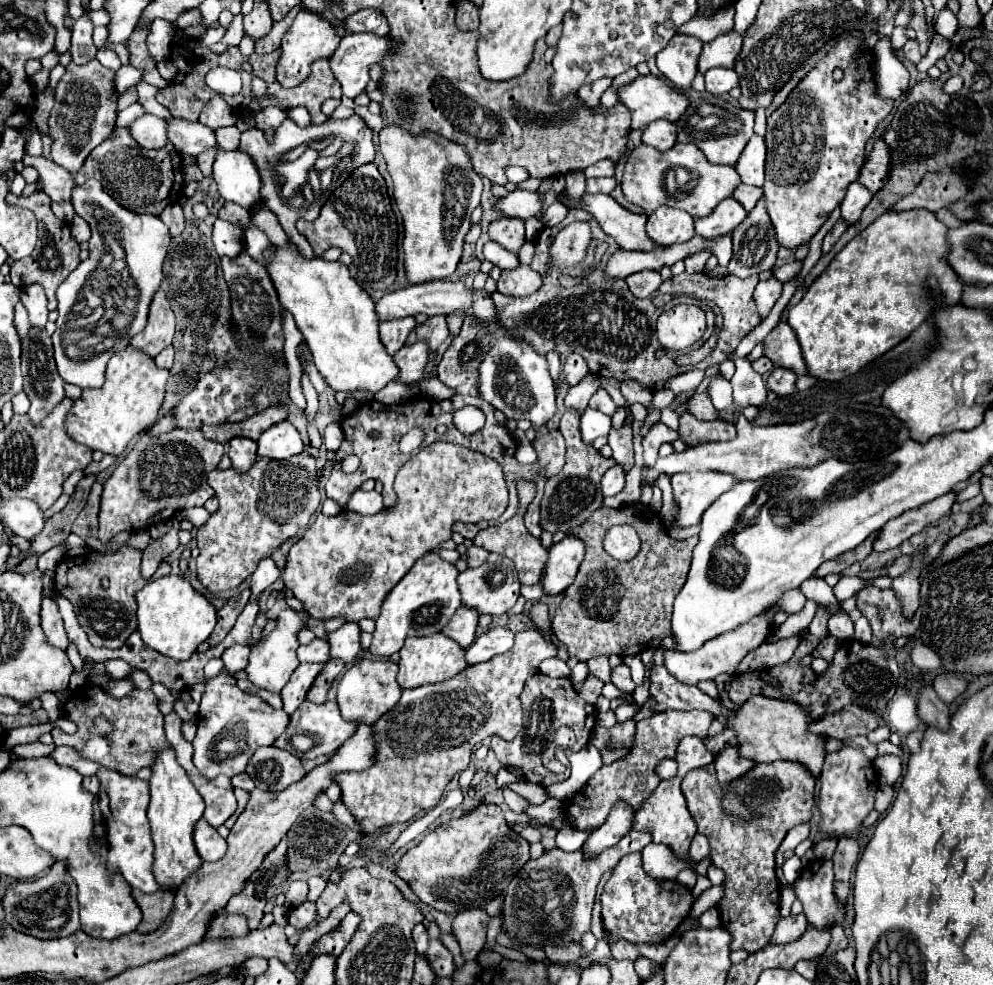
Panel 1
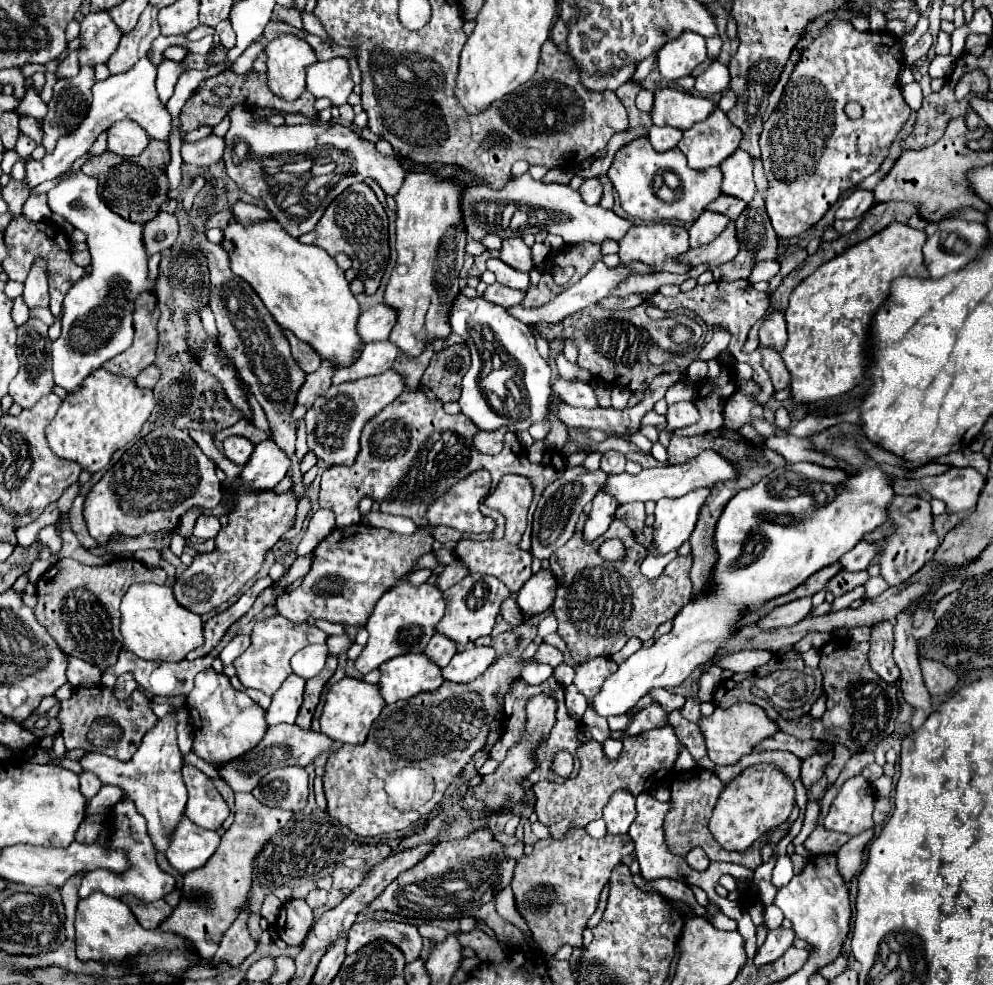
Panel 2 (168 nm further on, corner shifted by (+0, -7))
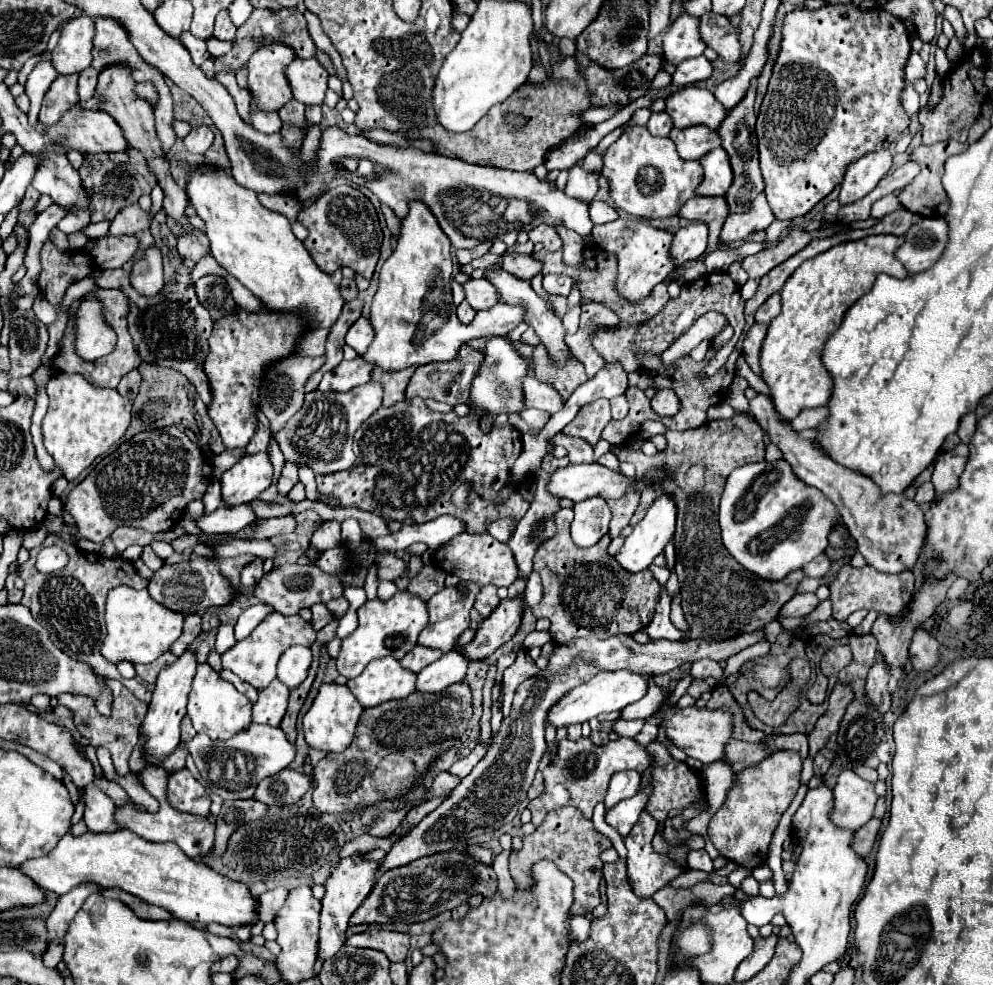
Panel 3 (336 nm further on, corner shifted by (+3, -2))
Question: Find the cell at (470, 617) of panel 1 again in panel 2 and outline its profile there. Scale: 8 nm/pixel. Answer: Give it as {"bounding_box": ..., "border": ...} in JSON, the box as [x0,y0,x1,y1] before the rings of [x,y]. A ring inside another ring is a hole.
{"bounding_box":[423,634,457,668],"border":[[[435,634],[435,636],[429,640],[427,648],[423,650],[423,654],[425,654],[433,664],[437,664],[437,666],[441,666],[441,668],[449,664],[449,660],[455,656],[455,652],[457,652],[455,642],[451,642],[449,638],[443,638],[443,636],[439,636],[439,634]]]}

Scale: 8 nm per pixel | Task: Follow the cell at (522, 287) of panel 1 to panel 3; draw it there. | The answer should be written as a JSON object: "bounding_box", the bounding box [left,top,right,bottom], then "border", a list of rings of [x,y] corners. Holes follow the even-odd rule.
{"bounding_box":[466,279,500,311],"border":[[[470,279],[466,285],[466,299],[468,303],[476,309],[476,311],[482,311],[482,309],[490,309],[492,305],[496,305],[500,301],[500,293],[498,289],[488,281],[488,279]]]}

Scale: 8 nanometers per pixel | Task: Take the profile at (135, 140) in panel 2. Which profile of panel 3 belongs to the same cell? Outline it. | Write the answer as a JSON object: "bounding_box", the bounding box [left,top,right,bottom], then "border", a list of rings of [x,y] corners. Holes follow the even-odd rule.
{"bounding_box":[48,105,128,153],"border":[[[74,105],[48,131],[48,139],[56,145],[68,145],[84,153],[126,151],[128,143],[112,115],[104,111],[82,111]]]}

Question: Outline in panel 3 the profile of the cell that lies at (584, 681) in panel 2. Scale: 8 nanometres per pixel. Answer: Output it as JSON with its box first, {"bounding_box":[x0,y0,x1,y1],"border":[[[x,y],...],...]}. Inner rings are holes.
{"bounding_box":[378,629,766,873],"border":[[[758,629],[756,633],[746,633],[744,637],[732,637],[732,641],[650,641],[646,645],[636,643],[630,635],[614,635],[606,641],[584,637],[574,639],[564,645],[556,645],[550,665],[538,673],[536,677],[530,677],[524,681],[512,703],[510,715],[502,721],[500,733],[492,745],[492,749],[486,753],[486,757],[472,769],[468,777],[460,781],[460,785],[442,801],[440,807],[436,807],[432,813],[428,813],[406,837],[398,839],[394,847],[386,853],[386,857],[378,865],[378,873],[384,873],[394,867],[408,865],[420,857],[450,851],[462,843],[466,843],[472,837],[478,837],[482,833],[492,833],[506,823],[512,823],[516,817],[520,803],[526,799],[526,791],[538,771],[538,763],[546,751],[546,739],[544,739],[544,717],[548,717],[548,709],[568,693],[568,689],[574,689],[576,685],[582,685],[584,681],[592,679],[600,671],[614,671],[628,667],[638,673],[646,675],[660,675],[668,673],[676,667],[680,667],[686,661],[696,661],[702,657],[722,661],[738,651],[764,641],[766,633],[764,629]]]}

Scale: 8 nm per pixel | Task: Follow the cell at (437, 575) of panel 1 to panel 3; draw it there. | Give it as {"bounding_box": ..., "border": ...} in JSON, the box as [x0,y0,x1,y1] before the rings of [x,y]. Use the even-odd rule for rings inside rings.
{"bounding_box":[336,591,428,679],"border":[[[398,591],[388,601],[380,601],[380,599],[366,601],[358,609],[358,629],[342,641],[342,649],[336,659],[336,667],[340,675],[352,679],[360,675],[372,659],[378,659],[378,657],[392,655],[402,659],[416,645],[418,635],[426,625],[428,625],[428,607],[424,599],[416,597],[414,593]]]}

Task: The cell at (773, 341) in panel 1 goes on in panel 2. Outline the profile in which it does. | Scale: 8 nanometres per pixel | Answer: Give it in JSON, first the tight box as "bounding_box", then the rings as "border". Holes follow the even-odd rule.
{"bounding_box":[759,310,787,352],"border":[[[773,310],[759,328],[759,340],[761,346],[773,346],[779,352],[779,346],[787,342],[787,328],[785,328],[785,316],[783,310]]]}

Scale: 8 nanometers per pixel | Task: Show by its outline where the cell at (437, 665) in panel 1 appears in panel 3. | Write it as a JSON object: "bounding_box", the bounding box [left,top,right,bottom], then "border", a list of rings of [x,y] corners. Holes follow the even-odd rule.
{"bounding_box":[348,657,416,707],"border":[[[396,657],[370,661],[368,667],[348,681],[350,691],[364,707],[376,707],[390,699],[404,699],[416,691],[416,673],[404,669]]]}

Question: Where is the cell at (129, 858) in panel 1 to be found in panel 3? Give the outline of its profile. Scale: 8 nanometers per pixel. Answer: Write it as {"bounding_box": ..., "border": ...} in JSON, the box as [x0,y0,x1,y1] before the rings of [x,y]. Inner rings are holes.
{"bounding_box":[48,883,98,941],"border":[[[80,883],[76,885],[72,891],[68,891],[66,895],[62,895],[54,907],[54,911],[50,913],[48,917],[48,935],[50,935],[50,941],[56,939],[56,937],[64,937],[66,929],[68,929],[68,923],[74,919],[76,911],[82,907],[84,899],[90,895],[90,893],[98,893],[96,885],[92,883]]]}

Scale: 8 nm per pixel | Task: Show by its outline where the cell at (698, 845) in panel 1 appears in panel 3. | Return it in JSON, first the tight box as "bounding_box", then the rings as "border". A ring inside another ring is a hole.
{"bounding_box":[688,849,714,871],"border":[[[704,849],[688,853],[688,867],[690,869],[700,869],[700,871],[714,871],[712,859],[708,857],[708,853]]]}

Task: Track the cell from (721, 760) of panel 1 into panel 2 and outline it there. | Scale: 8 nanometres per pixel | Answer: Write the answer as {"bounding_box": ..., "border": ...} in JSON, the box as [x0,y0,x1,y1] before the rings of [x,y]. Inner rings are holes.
{"bounding_box":[709,764,795,852],"border":[[[755,764],[745,768],[735,780],[731,780],[719,796],[719,802],[709,820],[713,838],[733,852],[745,852],[765,832],[783,824],[795,806],[793,782],[773,764]]]}

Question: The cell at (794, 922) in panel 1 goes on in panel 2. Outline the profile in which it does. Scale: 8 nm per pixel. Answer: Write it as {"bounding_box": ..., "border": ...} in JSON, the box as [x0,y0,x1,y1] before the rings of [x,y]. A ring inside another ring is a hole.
{"bounding_box":[753,928,795,966],"border":[[[785,928],[769,930],[763,946],[757,948],[757,954],[753,958],[755,966],[765,966],[765,964],[775,962],[785,950],[791,948],[793,938],[795,938],[795,934],[791,934],[791,930],[785,930]]]}

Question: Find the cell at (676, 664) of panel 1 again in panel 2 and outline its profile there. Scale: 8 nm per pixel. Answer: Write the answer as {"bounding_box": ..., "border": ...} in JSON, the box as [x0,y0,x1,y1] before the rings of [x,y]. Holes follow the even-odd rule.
{"bounding_box":[759,598,813,628],"border":[[[799,598],[795,602],[789,602],[787,606],[779,606],[775,610],[771,610],[771,614],[767,614],[767,618],[763,618],[763,622],[759,622],[759,626],[767,628],[781,628],[781,626],[791,626],[801,622],[809,612],[811,612],[813,604],[811,598]]]}

